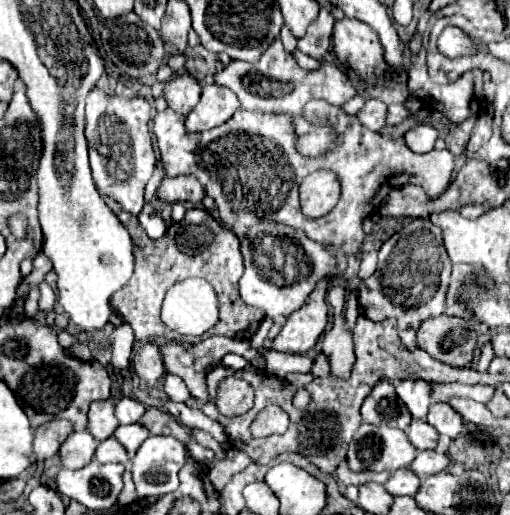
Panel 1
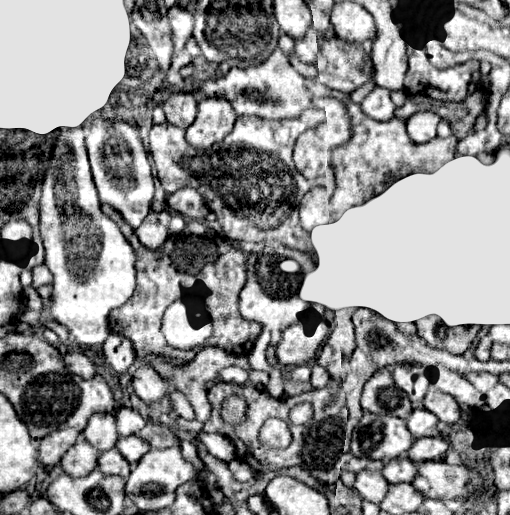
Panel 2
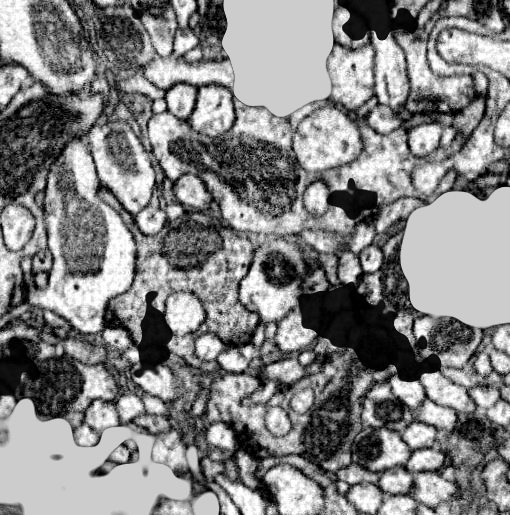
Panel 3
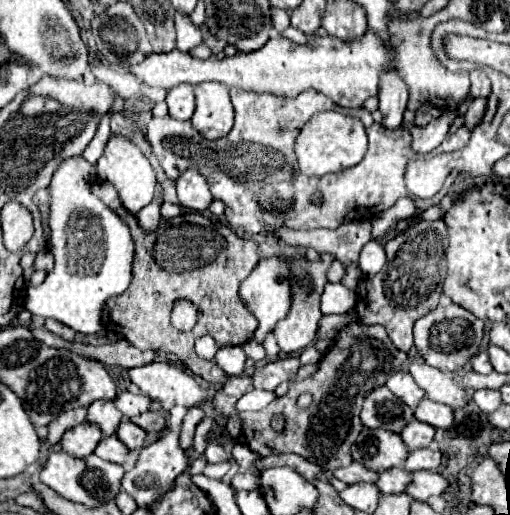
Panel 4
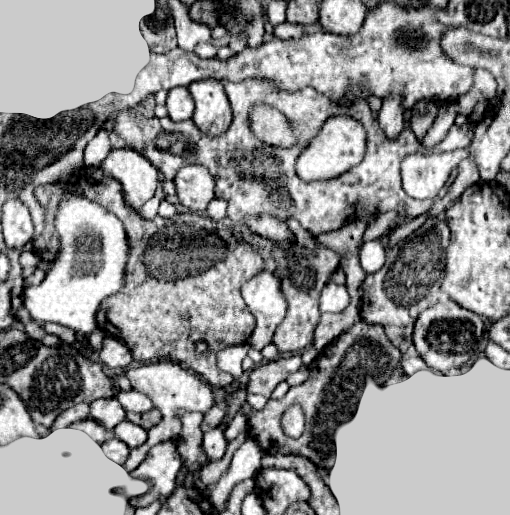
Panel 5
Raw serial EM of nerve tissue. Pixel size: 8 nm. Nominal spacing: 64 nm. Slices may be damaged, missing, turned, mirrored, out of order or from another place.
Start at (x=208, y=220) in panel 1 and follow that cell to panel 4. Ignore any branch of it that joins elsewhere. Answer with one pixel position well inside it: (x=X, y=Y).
(x=201, y=263)

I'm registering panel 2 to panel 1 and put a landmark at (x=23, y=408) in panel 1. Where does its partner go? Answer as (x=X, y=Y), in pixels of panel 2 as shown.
(x=23, y=420)

